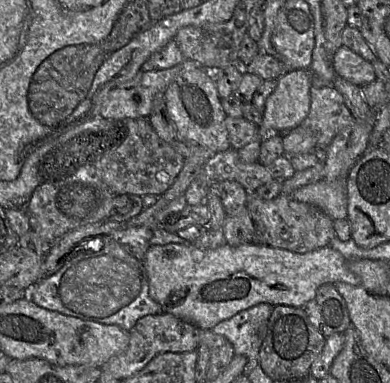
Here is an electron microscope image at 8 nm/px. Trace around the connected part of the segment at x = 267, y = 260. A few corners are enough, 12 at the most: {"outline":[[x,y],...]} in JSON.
{"outline":[[150,245],[151,298],[201,330],[360,278],[330,245]]}

